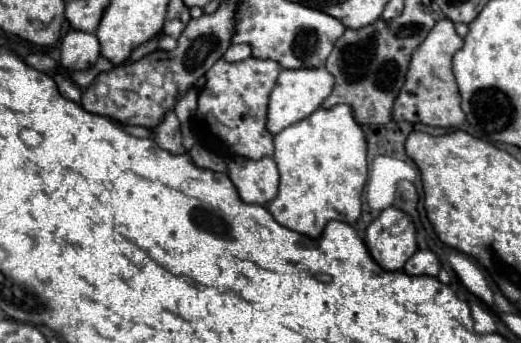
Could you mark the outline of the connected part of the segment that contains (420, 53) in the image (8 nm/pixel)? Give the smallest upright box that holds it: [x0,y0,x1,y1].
[394,19,464,127]

